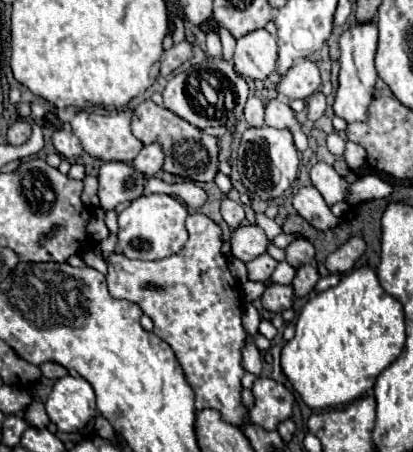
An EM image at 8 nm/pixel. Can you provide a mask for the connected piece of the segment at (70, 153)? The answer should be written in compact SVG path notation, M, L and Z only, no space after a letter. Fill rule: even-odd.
M58 129L52 137L52 143L54 143L56 151L70 161L78 159L84 153L84 149L80 145L80 139L72 131L66 131L66 129Z

